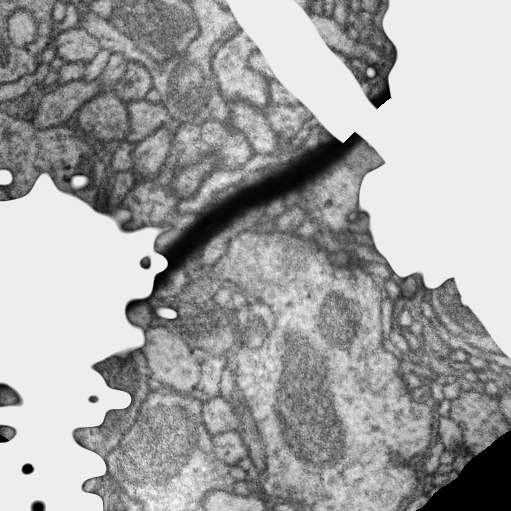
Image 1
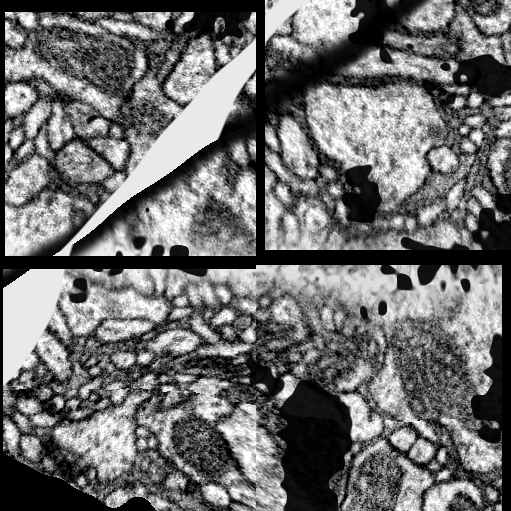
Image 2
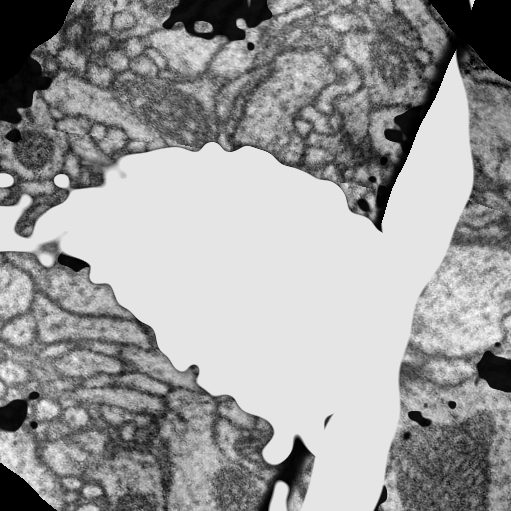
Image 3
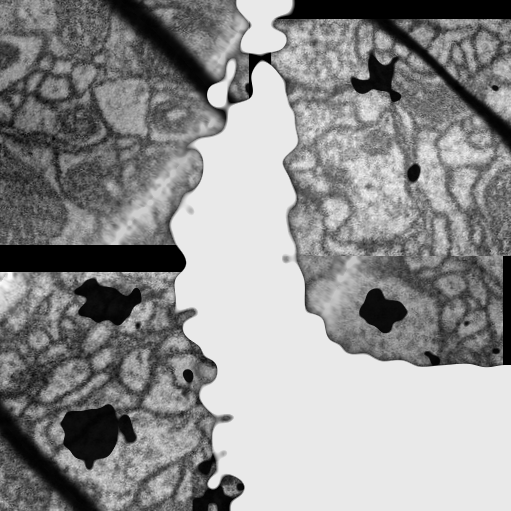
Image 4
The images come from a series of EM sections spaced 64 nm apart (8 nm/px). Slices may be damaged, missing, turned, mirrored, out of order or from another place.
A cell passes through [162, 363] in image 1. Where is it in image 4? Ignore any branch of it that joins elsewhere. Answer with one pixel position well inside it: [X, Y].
[125, 103]

